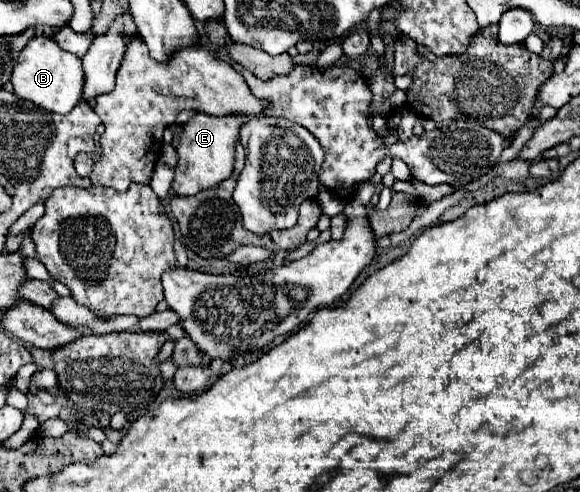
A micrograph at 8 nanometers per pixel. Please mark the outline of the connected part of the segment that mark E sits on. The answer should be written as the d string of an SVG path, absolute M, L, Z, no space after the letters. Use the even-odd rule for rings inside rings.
M196 112L186 124L184 132L180 134L180 146L178 152L178 164L176 164L176 176L172 182L172 190L182 196L194 196L200 190L208 190L216 186L218 182L226 180L234 170L236 160L236 142L238 142L238 130L248 120L244 114L230 114L230 116L206 116L204 112Z

